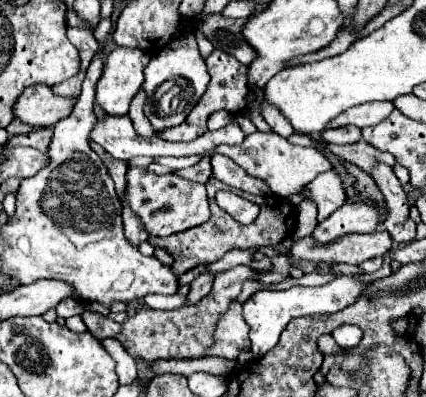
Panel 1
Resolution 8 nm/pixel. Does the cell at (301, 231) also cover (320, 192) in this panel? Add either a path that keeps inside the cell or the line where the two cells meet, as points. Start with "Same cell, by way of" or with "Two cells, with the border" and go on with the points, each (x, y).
Two cells, with the border (306, 198), (314, 200), (318, 206), (318, 217), (316, 217), (316, 219), (318, 219), (318, 223)

